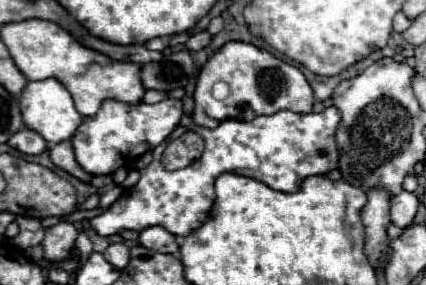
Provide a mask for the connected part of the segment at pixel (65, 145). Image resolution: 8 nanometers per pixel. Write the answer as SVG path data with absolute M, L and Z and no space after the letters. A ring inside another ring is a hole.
M69 140L51 146L49 154L51 154L51 160L53 160L55 166L59 166L61 170L69 172L71 176L75 176L75 178L79 178L83 182L89 182L89 174L85 170L81 170L81 166L77 166L77 160L75 160L75 154L73 154L73 146L71 146Z

